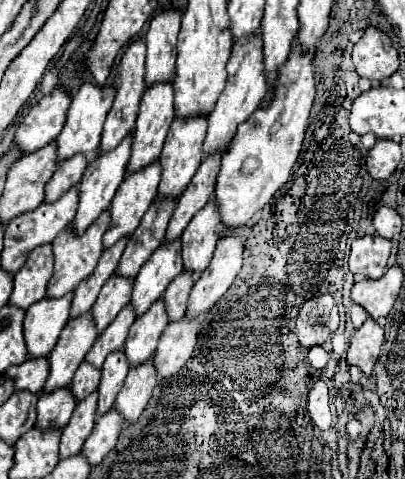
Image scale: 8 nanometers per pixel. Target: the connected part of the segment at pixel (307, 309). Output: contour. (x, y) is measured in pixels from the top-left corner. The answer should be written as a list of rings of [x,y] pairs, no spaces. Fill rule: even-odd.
[[[330,294],[308,300],[296,318],[296,334],[304,348],[324,344],[338,328],[338,306]]]

